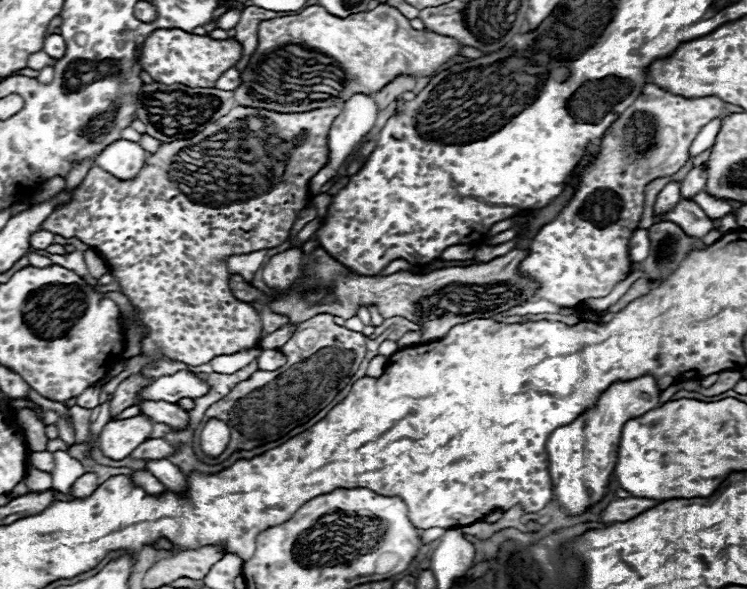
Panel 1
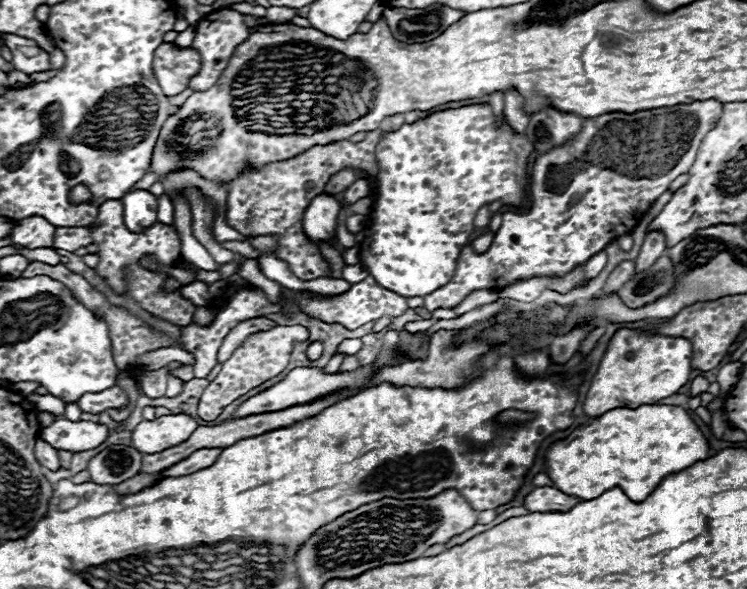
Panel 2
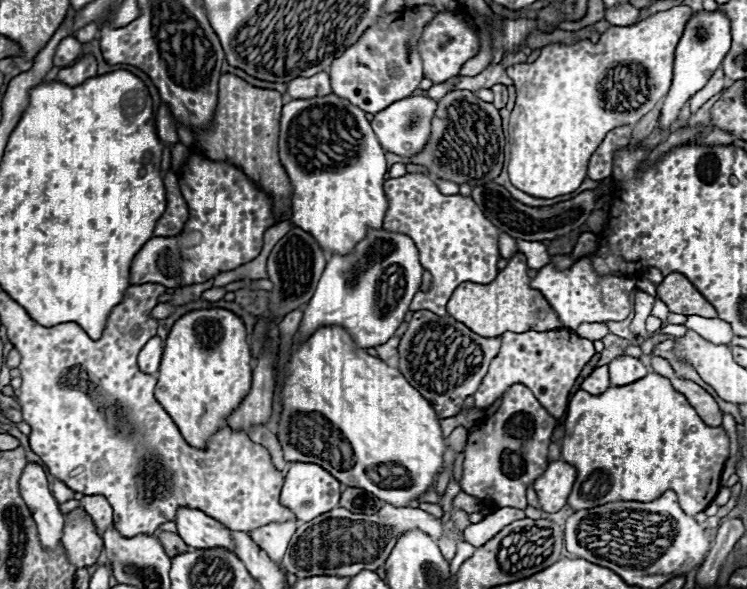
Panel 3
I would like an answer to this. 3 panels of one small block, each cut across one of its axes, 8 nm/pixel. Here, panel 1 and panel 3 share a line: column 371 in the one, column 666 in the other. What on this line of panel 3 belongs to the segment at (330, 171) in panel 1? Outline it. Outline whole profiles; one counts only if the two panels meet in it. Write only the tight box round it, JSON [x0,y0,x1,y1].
[658,10,730,128]

